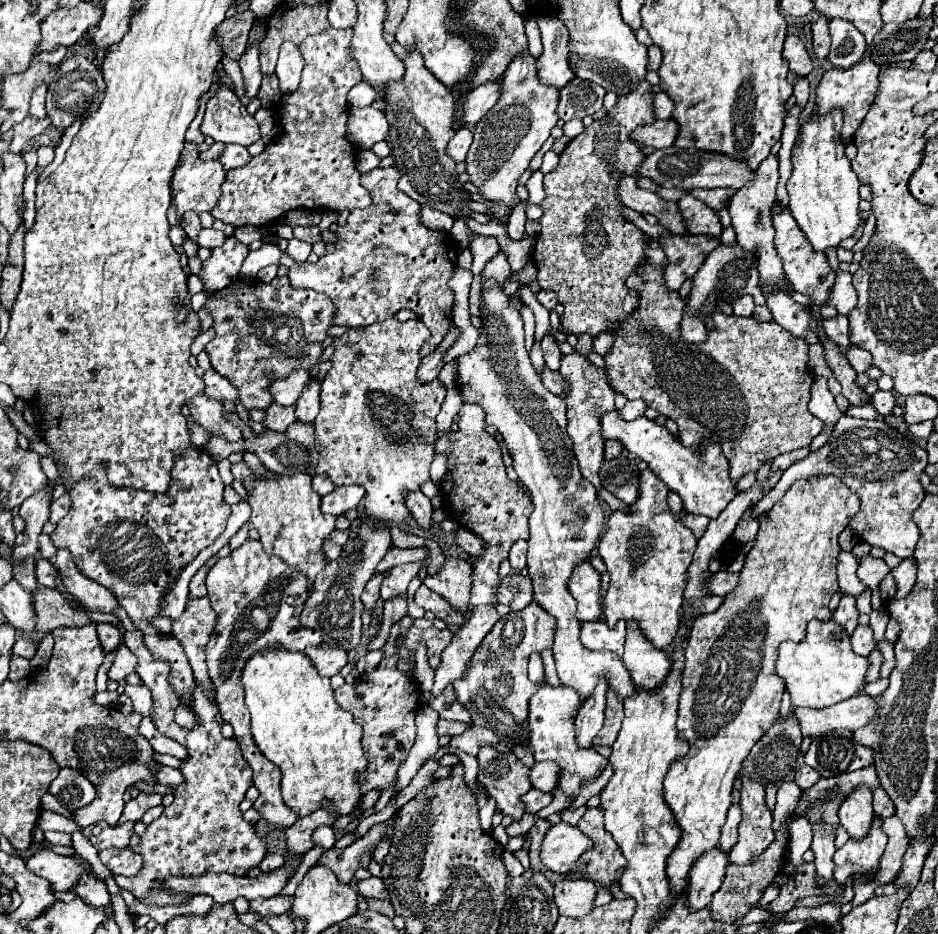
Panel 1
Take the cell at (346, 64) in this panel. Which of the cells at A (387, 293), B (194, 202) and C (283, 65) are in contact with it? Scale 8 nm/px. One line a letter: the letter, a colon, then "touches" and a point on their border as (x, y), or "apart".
A: touches (368, 191)
B: touches (220, 191)
C: touches (301, 71)

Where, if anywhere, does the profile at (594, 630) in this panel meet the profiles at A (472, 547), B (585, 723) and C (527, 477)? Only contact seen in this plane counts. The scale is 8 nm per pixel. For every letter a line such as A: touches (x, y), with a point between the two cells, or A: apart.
A: apart
B: apart
C: touches (595, 650)

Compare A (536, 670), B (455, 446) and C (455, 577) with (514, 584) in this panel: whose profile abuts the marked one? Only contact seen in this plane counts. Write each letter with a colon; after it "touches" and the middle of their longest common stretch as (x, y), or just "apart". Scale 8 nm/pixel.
A: apart
B: touches (496, 590)
C: apart

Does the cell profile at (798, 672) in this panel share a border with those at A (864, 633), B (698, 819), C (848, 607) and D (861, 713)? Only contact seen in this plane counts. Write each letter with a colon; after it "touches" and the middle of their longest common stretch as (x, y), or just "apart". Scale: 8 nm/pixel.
A: touches (854, 651)
B: touches (793, 640)
C: touches (840, 627)
D: touches (829, 705)

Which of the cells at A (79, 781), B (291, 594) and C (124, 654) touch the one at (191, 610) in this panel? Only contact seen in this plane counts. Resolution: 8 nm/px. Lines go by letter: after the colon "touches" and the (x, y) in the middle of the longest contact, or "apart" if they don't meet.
A: apart
B: touches (205, 647)
C: apart

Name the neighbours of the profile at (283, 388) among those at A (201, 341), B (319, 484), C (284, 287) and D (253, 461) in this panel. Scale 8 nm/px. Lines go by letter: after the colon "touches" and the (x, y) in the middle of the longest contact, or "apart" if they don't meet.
A: apart
B: apart
C: touches (282, 378)
D: apart

